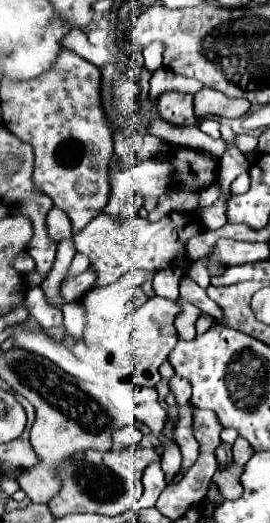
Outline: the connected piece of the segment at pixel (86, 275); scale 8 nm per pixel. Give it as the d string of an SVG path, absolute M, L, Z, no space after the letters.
M89 266L83 274L79 274L79 276L75 276L75 278L63 280L59 294L61 294L61 298L69 304L69 302L81 300L81 298L83 298L89 290L93 290L93 288L95 288L95 274L91 274L91 266Z

